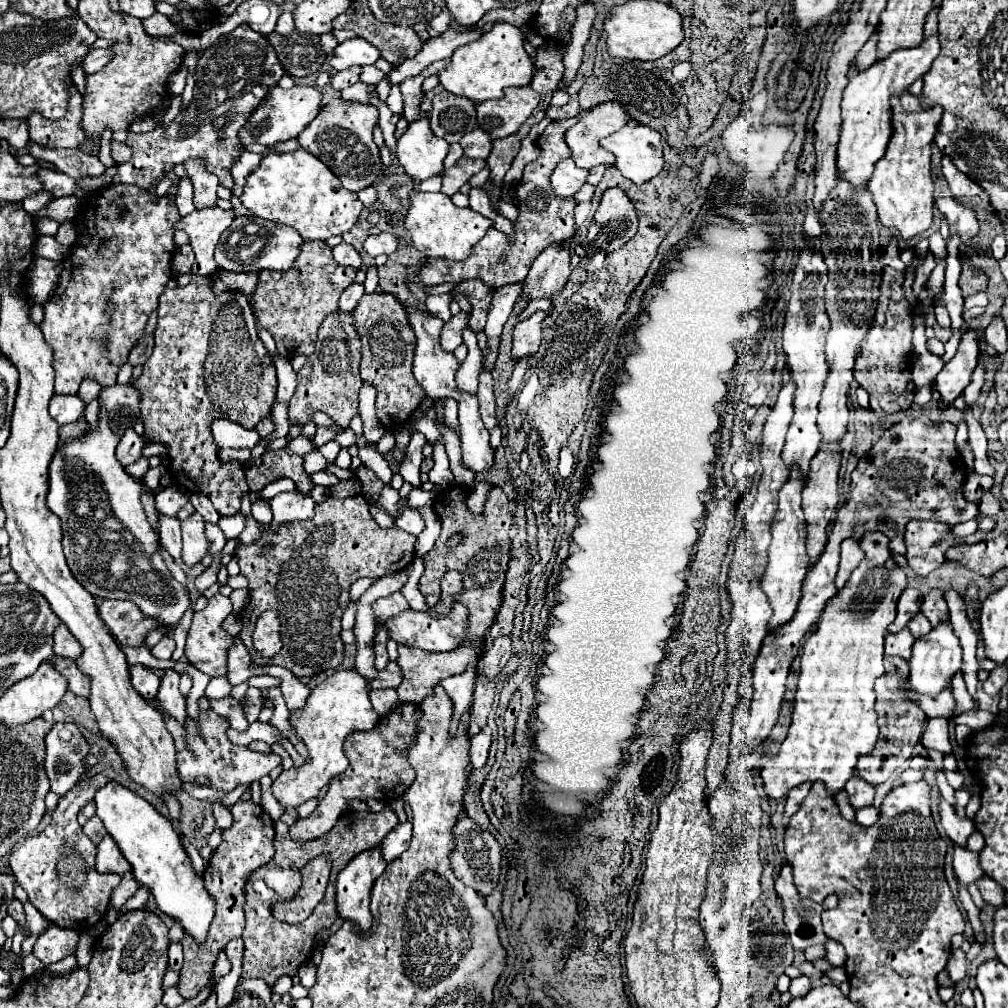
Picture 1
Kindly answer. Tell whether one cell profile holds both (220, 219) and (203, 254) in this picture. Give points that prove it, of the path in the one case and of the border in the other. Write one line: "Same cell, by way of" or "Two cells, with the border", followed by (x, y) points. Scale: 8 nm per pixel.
Same cell, by way of (209, 237)

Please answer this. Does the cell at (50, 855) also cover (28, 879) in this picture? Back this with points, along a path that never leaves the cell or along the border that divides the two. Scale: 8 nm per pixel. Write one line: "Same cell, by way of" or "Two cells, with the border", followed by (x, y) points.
Same cell, by way of (46, 877), (29, 884)

